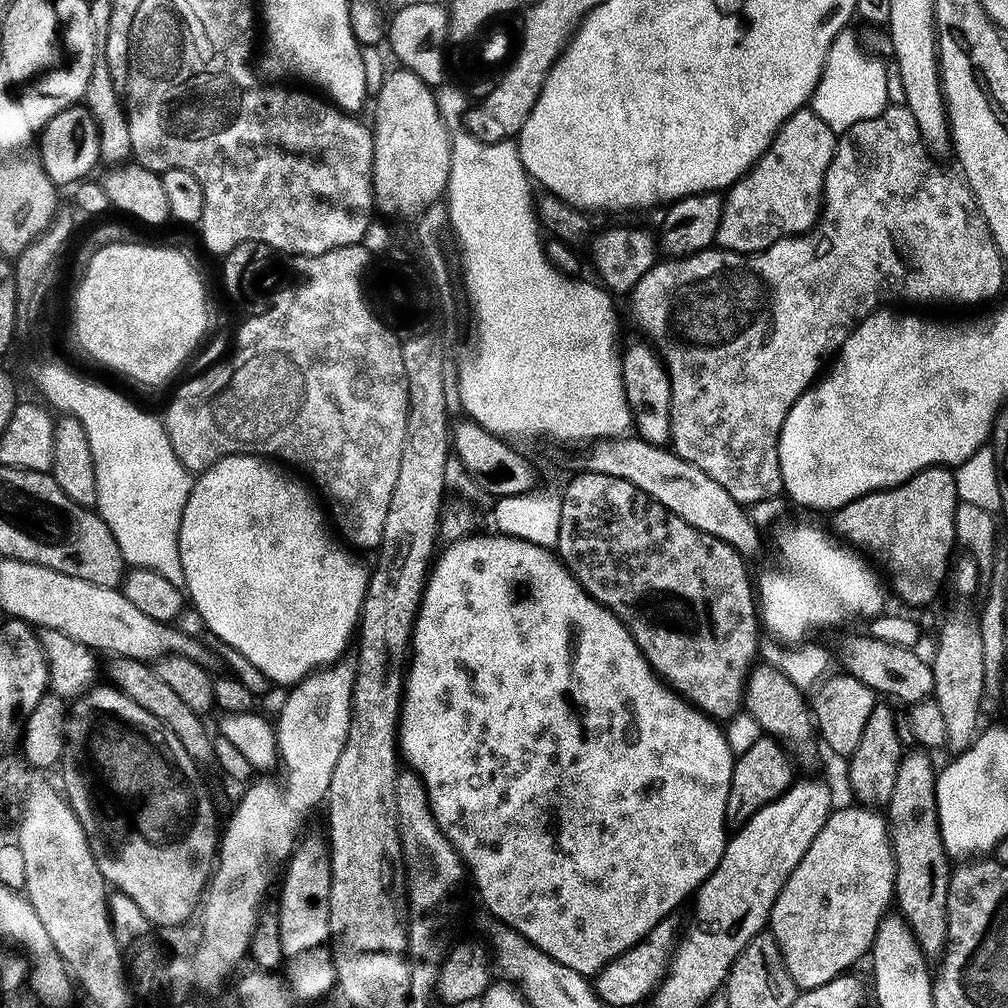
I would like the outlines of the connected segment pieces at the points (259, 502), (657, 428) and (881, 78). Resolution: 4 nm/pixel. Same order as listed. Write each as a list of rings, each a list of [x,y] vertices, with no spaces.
[[[241,454],[222,458],[211,464],[205,472],[199,473],[192,481],[192,489],[186,498],[186,506],[182,510],[178,550],[184,571],[183,587],[186,589],[187,599],[191,607],[196,609],[203,618],[205,629],[209,633],[212,631],[222,643],[229,644],[238,655],[244,656],[245,662],[253,664],[266,679],[273,680],[276,684],[284,684],[283,686],[291,686],[300,680],[305,680],[311,672],[337,663],[347,653],[344,651],[347,650],[351,640],[353,643],[354,633],[360,623],[360,611],[364,605],[370,572],[347,552],[349,551],[347,547],[339,548],[332,541],[332,536],[328,533],[329,521],[326,519],[325,509],[314,495],[313,489],[307,483],[304,485],[291,480],[286,473],[279,472],[275,466],[277,467],[275,463],[267,459]]]
[[[641,341],[628,345],[621,353],[627,404],[632,410],[633,427],[637,437],[647,441],[648,444],[663,447],[671,441],[672,434],[672,419],[670,418],[672,383],[669,381],[668,370],[659,353],[651,343]]]
[[[852,30],[839,32],[826,54],[824,69],[810,101],[813,112],[839,134],[858,122],[872,120],[889,107],[886,78],[887,67],[879,55],[865,48],[861,37]]]

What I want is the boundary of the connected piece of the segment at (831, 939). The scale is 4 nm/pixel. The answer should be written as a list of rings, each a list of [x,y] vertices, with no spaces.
[[[837,807],[829,815],[772,907],[770,930],[782,950],[786,970],[790,970],[790,978],[794,978],[800,990],[811,990],[830,982],[835,976],[845,975],[851,969],[848,967],[871,949],[878,926],[894,900],[896,860],[892,856],[887,819],[879,811],[855,807]]]

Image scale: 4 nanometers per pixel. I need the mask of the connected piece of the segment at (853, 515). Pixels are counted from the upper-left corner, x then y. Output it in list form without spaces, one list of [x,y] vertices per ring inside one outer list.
[[[933,466],[924,468],[918,474],[914,474],[906,482],[896,485],[895,488],[882,488],[879,492],[868,492],[865,496],[859,496],[856,500],[852,500],[846,506],[835,509],[831,527],[834,529],[835,535],[839,539],[849,543],[853,548],[861,553],[867,554],[869,557],[877,556],[884,563],[883,571],[889,572],[892,575],[892,588],[905,600],[908,604],[928,604],[940,592],[940,587],[946,584],[946,579],[950,574],[950,565],[953,563],[954,555],[952,556],[952,547],[957,547],[955,534],[955,510],[958,503],[955,490],[955,474],[951,467],[948,466]]]

